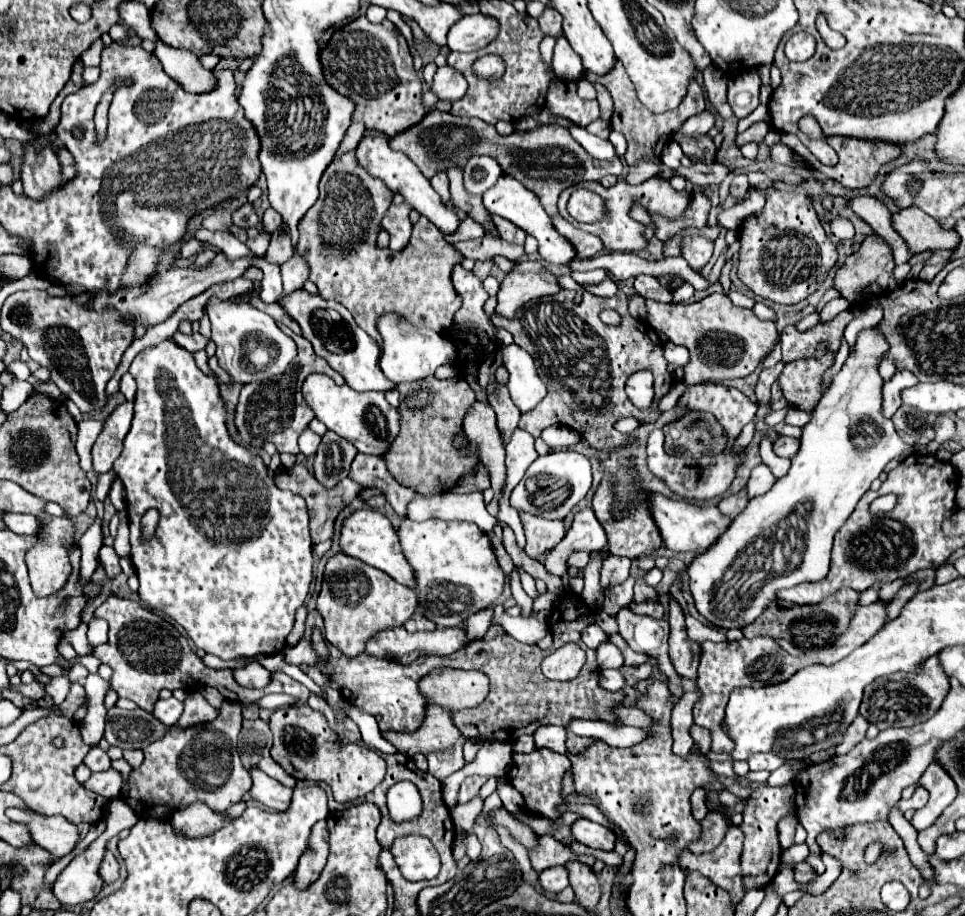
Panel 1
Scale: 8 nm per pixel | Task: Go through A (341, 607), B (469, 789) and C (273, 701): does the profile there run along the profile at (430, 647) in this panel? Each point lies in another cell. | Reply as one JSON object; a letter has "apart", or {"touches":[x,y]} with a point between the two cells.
{"A":{"touches":[378,633]},"B":"apart","C":"apart"}

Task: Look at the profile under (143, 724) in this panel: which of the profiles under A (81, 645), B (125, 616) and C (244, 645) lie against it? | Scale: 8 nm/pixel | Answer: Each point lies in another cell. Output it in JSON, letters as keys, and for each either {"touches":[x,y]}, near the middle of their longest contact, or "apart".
{"A":"apart","B":{"touches":[145,708]},"C":"apart"}

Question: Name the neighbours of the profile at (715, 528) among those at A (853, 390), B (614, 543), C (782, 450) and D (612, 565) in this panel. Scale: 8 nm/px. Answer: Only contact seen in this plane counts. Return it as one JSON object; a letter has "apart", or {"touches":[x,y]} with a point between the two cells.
{"A":{"touches":[716,539]},"B":{"touches":[652,519]},"C":"apart","D":"apart"}

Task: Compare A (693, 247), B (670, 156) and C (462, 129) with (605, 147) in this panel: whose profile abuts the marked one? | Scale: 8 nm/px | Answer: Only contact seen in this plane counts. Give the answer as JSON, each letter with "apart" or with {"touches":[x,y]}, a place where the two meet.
{"A":"apart","B":"apart","C":{"touches":[588,151]}}

